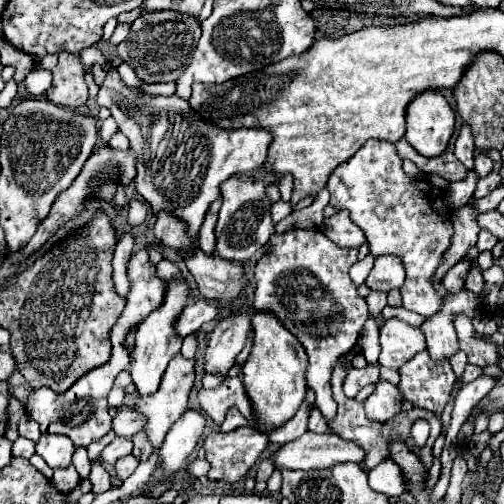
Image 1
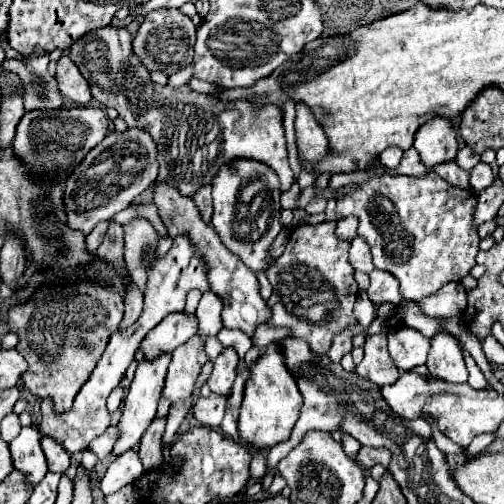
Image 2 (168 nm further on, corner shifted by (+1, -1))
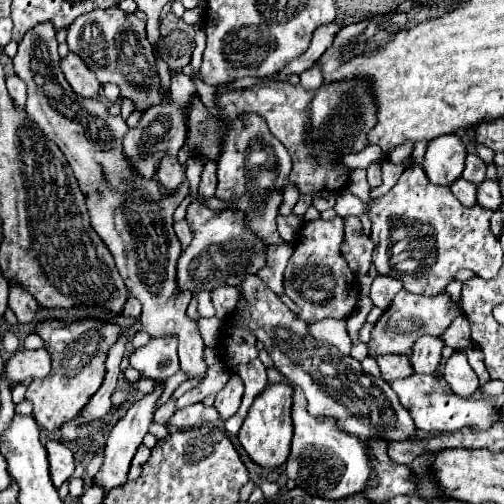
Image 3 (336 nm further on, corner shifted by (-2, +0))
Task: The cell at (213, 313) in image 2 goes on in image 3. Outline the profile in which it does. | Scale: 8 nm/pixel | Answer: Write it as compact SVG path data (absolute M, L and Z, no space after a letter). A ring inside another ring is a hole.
M225 286L225 288L213 290L213 292L211 292L211 298L213 298L215 312L217 312L215 316L217 316L219 320L223 320L225 316L229 316L229 314L235 310L237 300L239 300L239 292L237 292L237 288Z

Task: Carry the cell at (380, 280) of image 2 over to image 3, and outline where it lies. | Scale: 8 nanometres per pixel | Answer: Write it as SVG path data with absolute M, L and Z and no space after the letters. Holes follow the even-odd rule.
M377 276L373 280L373 286L371 286L371 300L375 302L377 308L381 310L387 310L389 304L393 302L393 296L403 288L401 282L393 280L393 278L385 278L385 276Z

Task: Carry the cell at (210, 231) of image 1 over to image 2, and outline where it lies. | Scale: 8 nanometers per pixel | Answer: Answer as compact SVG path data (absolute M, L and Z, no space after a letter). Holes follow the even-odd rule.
M204 185L198 189L198 193L194 195L194 203L200 209L200 215L206 223L210 223L212 217L212 195L210 195L210 185Z

